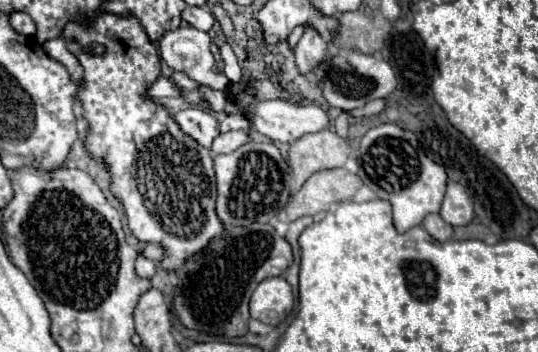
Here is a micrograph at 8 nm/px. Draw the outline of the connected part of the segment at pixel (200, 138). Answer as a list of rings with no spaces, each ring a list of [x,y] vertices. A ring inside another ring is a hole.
[[[188,108],[176,112],[174,120],[184,134],[192,136],[192,140],[196,140],[204,148],[210,148],[212,140],[218,136],[218,120],[202,108]]]

